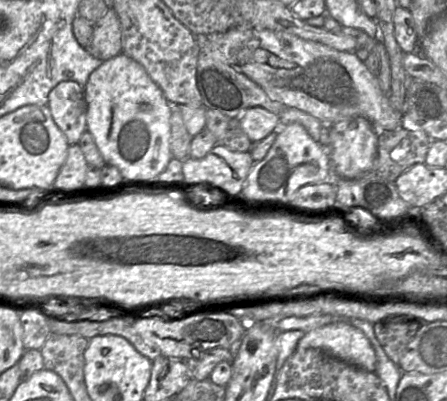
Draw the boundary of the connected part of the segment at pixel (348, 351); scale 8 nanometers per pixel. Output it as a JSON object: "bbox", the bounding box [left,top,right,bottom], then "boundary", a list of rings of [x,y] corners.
{"bbox":[295,321,375,372],"boundary":[[[348,321],[330,323],[306,332],[295,351],[319,349],[352,366],[375,372],[375,351],[362,331]]]}

